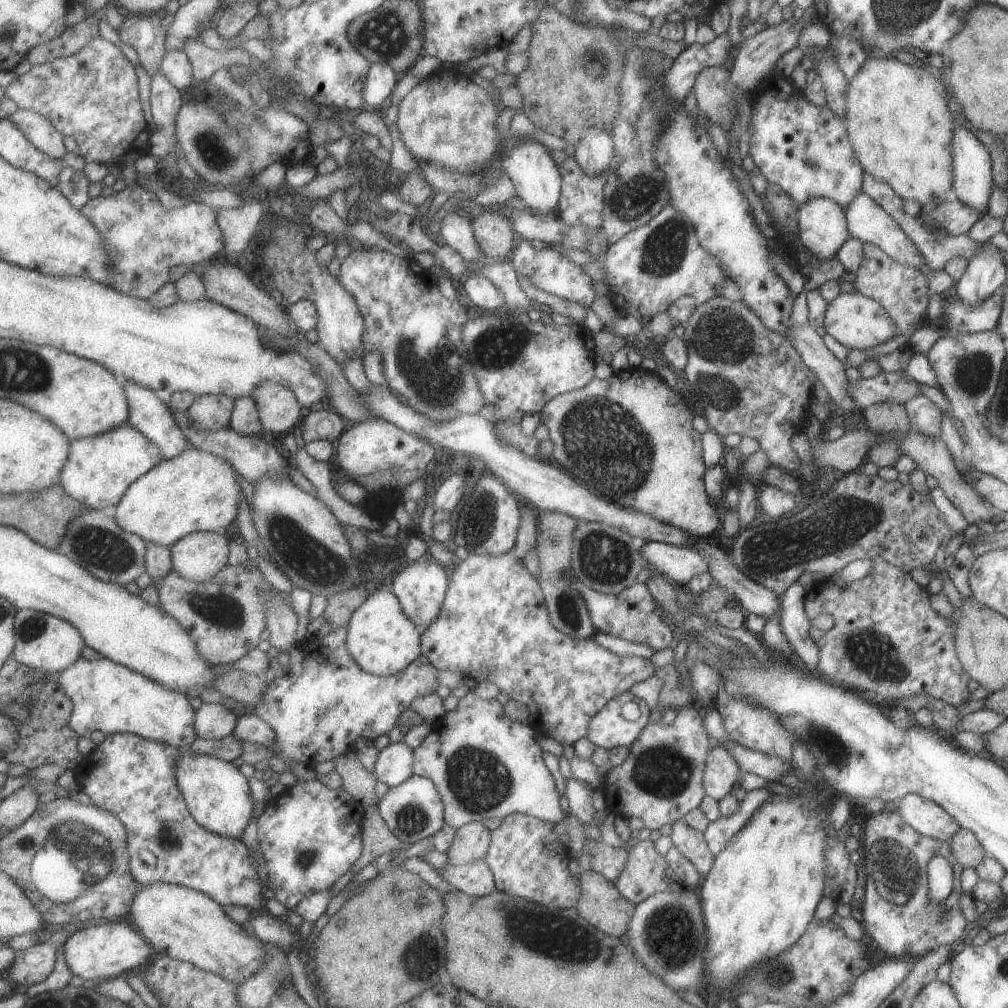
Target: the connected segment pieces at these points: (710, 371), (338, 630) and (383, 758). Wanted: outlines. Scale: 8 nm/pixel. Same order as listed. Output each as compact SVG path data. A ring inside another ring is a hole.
M721 295L699 304L683 324L687 364L680 375L687 379L700 402L708 430L723 438L728 434L749 437L757 441L768 462L797 473L800 461L790 446L790 440L805 430L813 399L813 372L804 366L790 342L777 332L771 332L741 301L732 302Z
M334 626L333 632L325 638L306 635L301 646L304 652L301 674L277 676L269 684L263 702L255 709L259 718L263 718L277 732L277 744L268 749L278 753L279 759L291 758L306 767L323 769L331 766L337 756L356 751L357 738L374 742L379 736L387 736L388 732L399 726L399 716L411 709L415 698L436 694L441 686L437 680L438 669L424 655L419 656L406 670L389 677L365 672L349 652L348 634L348 627Z
M404 741L393 742L380 752L375 774L381 783L397 788L415 775L414 763L413 748Z

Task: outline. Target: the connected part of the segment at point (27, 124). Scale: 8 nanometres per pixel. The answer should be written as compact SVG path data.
M20 108L10 120L31 140L31 144L35 144L35 148L49 154L51 158L63 159L68 154L65 136L55 128L47 116Z

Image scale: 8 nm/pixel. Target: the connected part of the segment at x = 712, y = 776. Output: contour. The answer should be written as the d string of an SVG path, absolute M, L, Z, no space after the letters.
M711 746L709 752L705 754L705 768L701 774L704 795L715 801L721 800L735 788L733 784L737 780L737 774L741 772L725 749Z

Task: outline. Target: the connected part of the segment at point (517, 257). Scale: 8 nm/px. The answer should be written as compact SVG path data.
M520 238L515 248L511 250L507 261L511 262L517 275L529 278L533 286L541 291L562 297L567 301L574 301L583 307L590 307L596 296L591 286L591 278L581 270L580 266L571 262L569 258L565 258L561 252L552 250L550 246L542 250L535 250L528 239Z

